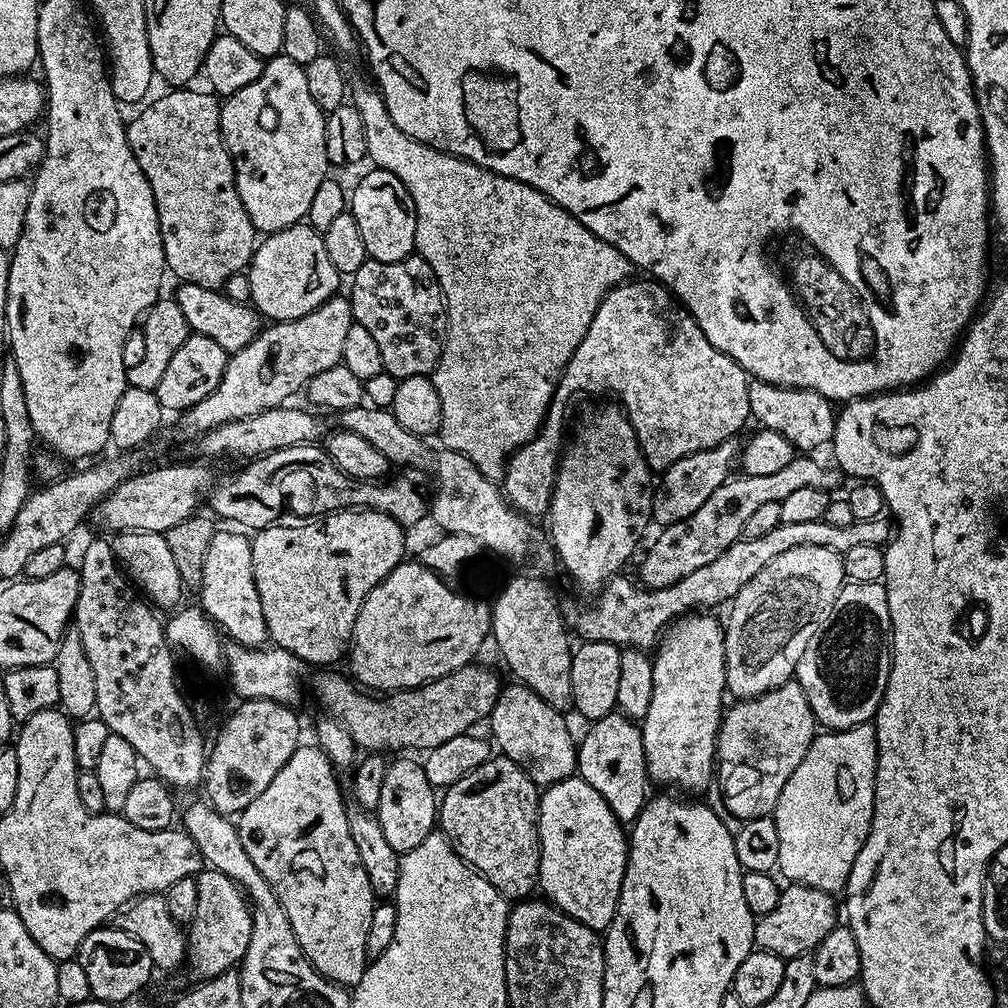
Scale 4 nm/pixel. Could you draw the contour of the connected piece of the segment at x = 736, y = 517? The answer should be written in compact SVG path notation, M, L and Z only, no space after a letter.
M797 454L785 468L777 470L774 474L758 474L757 476L736 474L722 486L718 486L718 490L714 490L714 494L710 494L710 498L706 498L706 502L702 502L702 506L698 506L698 510L694 510L694 514L690 514L690 518L669 524L661 531L664 533L649 546L648 553L645 554L644 561L640 564L639 583L645 588L665 588L686 578L686 574L694 574L694 570L707 566L709 562L714 562L714 558L718 558L718 554L722 554L722 550L726 550L734 541L743 537L744 527L750 514L756 513L766 502L785 500L788 495L795 494L805 486L814 486L825 490L833 490L832 488L838 487L840 479L842 479L841 473L835 467L827 468L826 465L819 464L818 461L811 460L808 456L811 455Z

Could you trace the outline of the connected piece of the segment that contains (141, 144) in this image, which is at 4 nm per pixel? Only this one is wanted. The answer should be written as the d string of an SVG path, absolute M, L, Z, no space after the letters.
M168 90L165 96L145 103L127 125L128 145L154 194L167 271L185 284L220 290L233 274L244 272L252 263L258 233L246 214L246 206L242 206L242 198L238 198L236 168L220 133L221 101L208 90L188 91L192 90Z

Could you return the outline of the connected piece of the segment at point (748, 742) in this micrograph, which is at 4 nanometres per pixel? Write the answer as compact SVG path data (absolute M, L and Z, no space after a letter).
M795 678L770 690L765 696L754 696L750 700L737 699L735 703L733 708L731 705L723 713L720 721L720 732L716 736L714 776L717 781L720 779L720 796L724 799L725 808L723 811L743 822L775 813L782 786L786 786L790 774L794 774L802 758L806 758L806 750L810 750L812 739L818 734L818 725L806 698L806 690L802 690Z

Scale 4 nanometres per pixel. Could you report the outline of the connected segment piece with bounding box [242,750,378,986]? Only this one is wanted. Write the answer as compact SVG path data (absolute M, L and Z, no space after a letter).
M313 750L308 756L308 766L300 766L292 761L282 770L276 772L267 788L300 788L300 800L280 800L284 808L268 808L280 824L272 824L272 828L300 828L292 840L292 848L284 848L284 852L276 852L272 856L272 848L268 844L260 844L260 840L242 840L246 846L246 854L258 866L258 870L270 882L276 892L278 902L282 902L282 910L286 910L286 918L290 918L290 926L298 938L298 946L302 946L304 957L315 966L320 975L341 986L355 986L362 978L368 955L366 954L366 934L370 934L370 918L374 914L378 897L370 886L370 878L366 878L366 870L362 866L362 858L358 858L358 846L352 848L354 838L350 838L350 822L348 808L344 804L344 796L335 778L335 769L331 767L327 756L319 750Z

